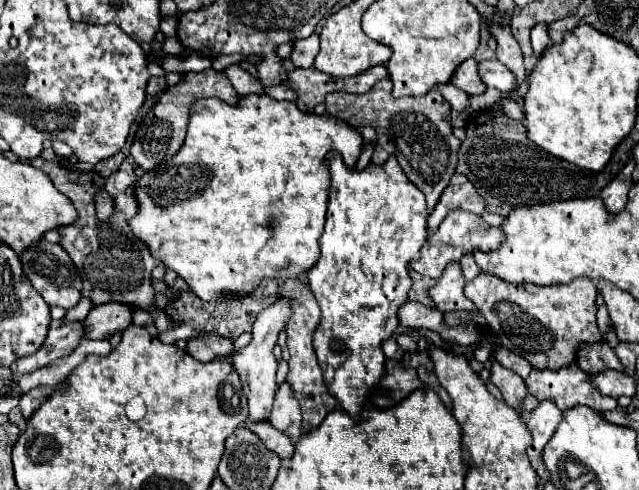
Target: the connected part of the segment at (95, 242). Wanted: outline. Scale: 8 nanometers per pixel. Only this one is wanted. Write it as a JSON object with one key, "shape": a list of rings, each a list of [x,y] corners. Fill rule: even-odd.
{"shape":[[[42,156],[32,160],[36,168],[46,172],[54,186],[72,200],[78,220],[74,224],[66,224],[64,228],[60,226],[60,246],[68,252],[76,268],[80,270],[82,276],[82,296],[92,298],[94,304],[106,304],[106,302],[120,302],[120,304],[134,304],[140,310],[146,310],[158,328],[158,332],[168,332],[176,328],[178,324],[160,308],[154,304],[154,286],[152,286],[152,268],[160,266],[156,258],[148,252],[148,248],[132,234],[128,228],[128,220],[136,214],[136,200],[132,200],[132,184],[136,184],[136,174],[134,174],[134,162],[128,156],[118,172],[110,174],[108,178],[102,178],[98,172],[80,172],[80,170],[70,170],[64,166],[58,166],[56,162],[48,162]],[[104,188],[108,196],[114,200],[114,212],[112,216],[102,222],[96,216],[96,194],[98,190]]]}

